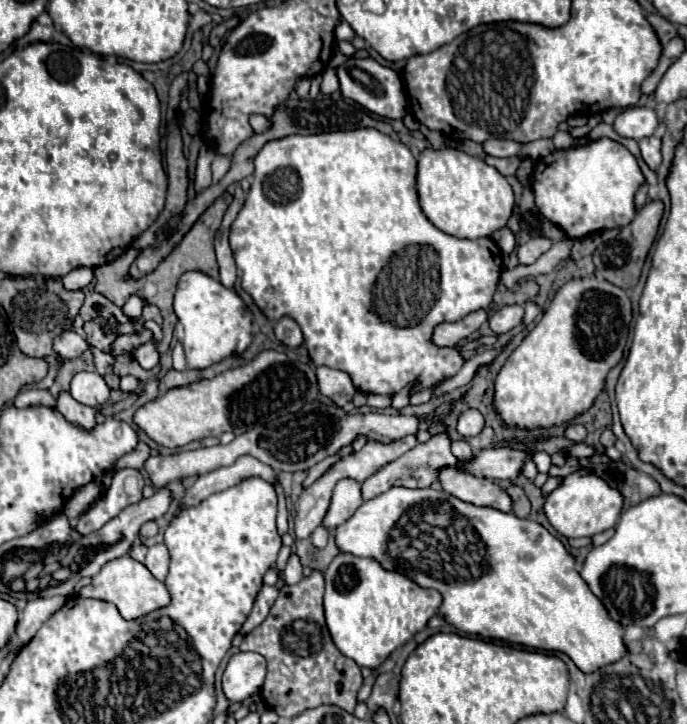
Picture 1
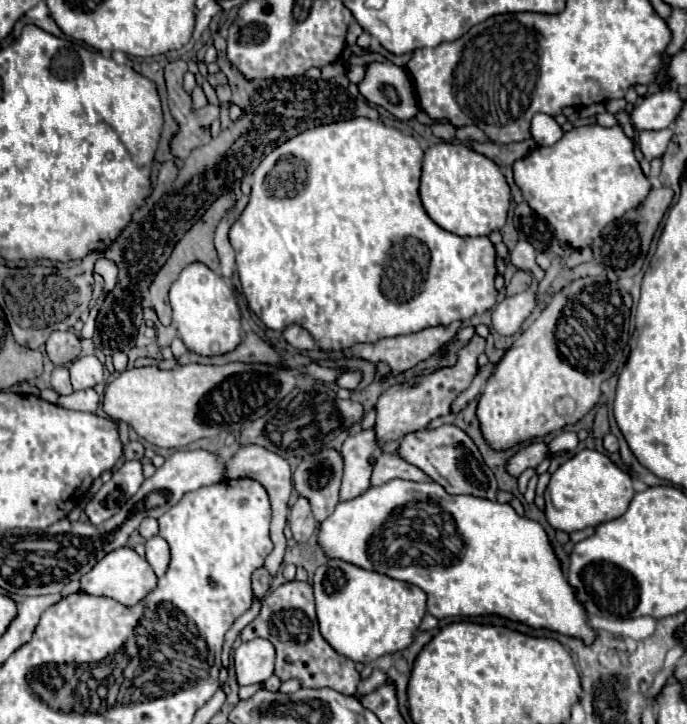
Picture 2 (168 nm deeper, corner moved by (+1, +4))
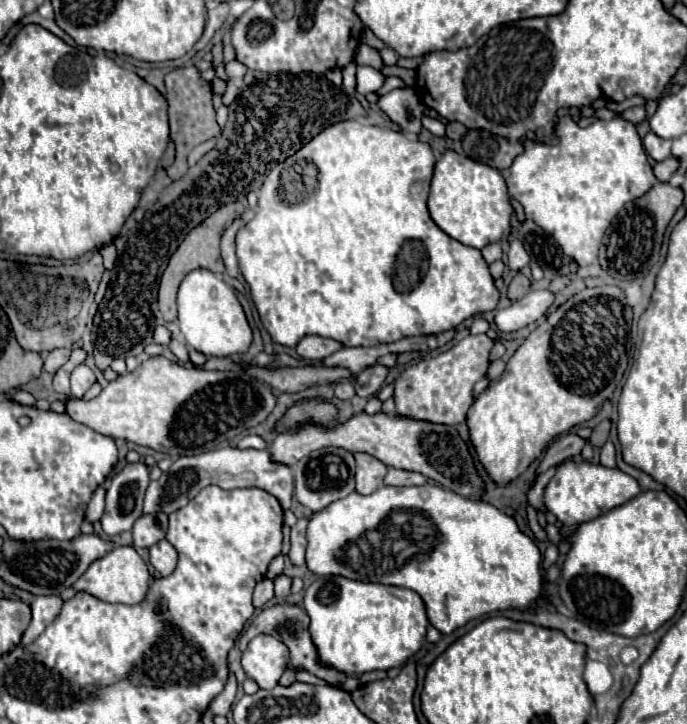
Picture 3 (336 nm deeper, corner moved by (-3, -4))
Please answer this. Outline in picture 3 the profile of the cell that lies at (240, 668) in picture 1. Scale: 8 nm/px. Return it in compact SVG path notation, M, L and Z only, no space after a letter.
M255 636L243 652L241 666L259 688L271 690L277 686L281 674L287 668L287 656L289 652L285 644L273 640L273 636Z

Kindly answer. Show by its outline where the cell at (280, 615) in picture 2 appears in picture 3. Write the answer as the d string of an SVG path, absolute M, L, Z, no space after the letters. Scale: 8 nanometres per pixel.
M283 602L283 604L275 604L275 606L269 606L265 610L261 610L255 620L251 622L251 626L243 632L241 640L239 640L239 648L245 650L249 640L259 636L259 634L269 634L273 638L277 638L279 642L283 642L287 648L289 648L289 668L291 670L307 670L309 674L321 678L323 682L327 682L329 686L335 686L335 688L341 688L345 692L353 692L361 686L361 682L337 668L331 668L331 666L325 666L321 664L319 660L319 652L311 640L311 632L309 632L309 616L305 612L303 606L297 606L297 604L289 604L289 602Z

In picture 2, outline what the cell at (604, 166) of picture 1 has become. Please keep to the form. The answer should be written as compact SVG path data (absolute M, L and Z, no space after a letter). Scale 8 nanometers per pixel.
M599 124L579 126L565 132L553 146L533 148L527 156L513 162L513 178L533 212L543 216L555 228L557 238L575 250L591 246L593 238L599 236L599 230L615 218L621 218L627 210L637 208L651 190L651 184L633 154L633 140L625 136L619 124L611 128Z

